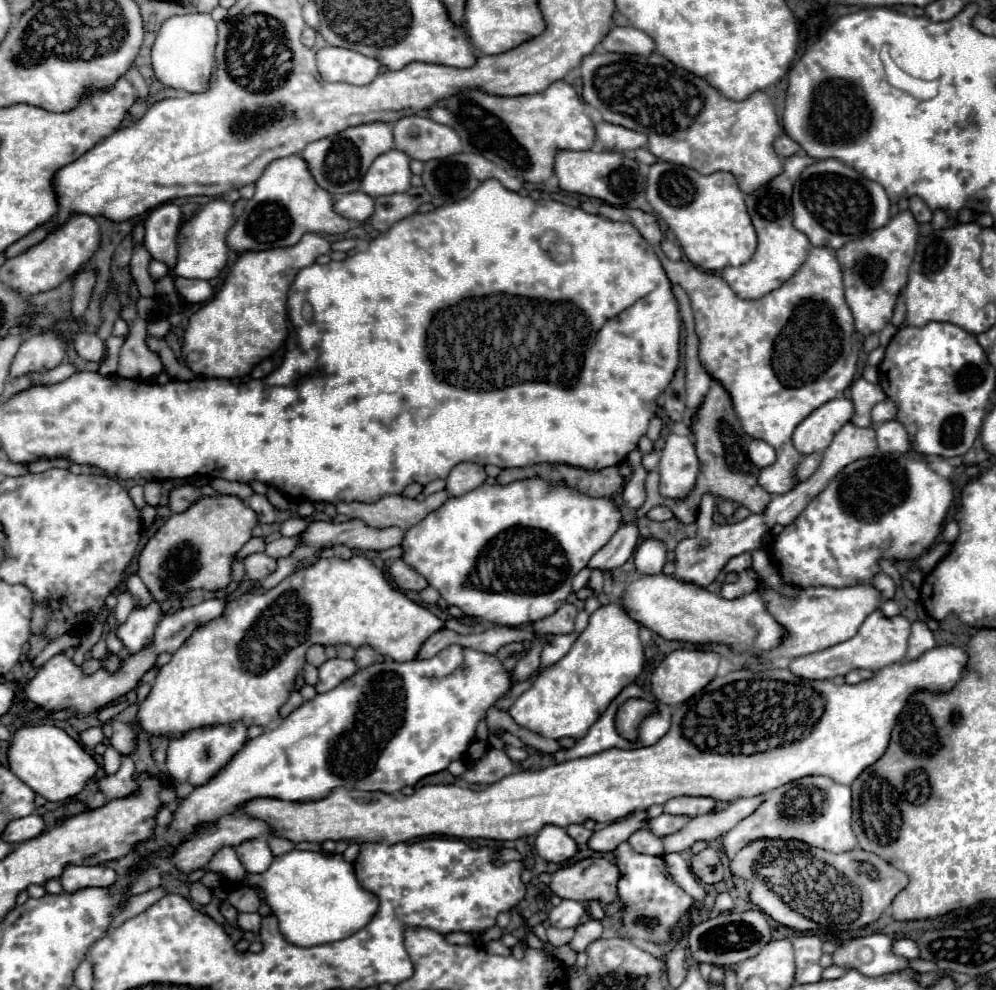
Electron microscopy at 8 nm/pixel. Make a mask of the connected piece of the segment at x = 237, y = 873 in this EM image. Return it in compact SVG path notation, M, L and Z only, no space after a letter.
M222 848L222 850L218 850L212 856L212 860L208 862L208 870L216 872L218 876L222 876L226 880L232 880L232 882L238 882L246 874L246 870L240 864L234 848Z

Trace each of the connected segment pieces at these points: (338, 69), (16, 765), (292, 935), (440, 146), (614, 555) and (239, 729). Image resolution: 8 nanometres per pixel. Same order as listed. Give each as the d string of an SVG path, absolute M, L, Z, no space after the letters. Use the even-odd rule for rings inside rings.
M336 46L320 48L316 52L316 62L320 76L326 82L346 82L346 84L362 86L362 84L370 84L380 72L378 60Z
M40 724L40 726L20 726L12 732L8 740L8 768L24 784L28 784L36 794L50 802L62 802L76 796L88 778L98 770L94 758L72 740L62 728Z
M292 850L288 854L276 856L266 872L248 872L242 884L258 888L264 894L266 904L278 918L282 936L296 946L318 946L344 940L364 928L378 908L376 896L360 888L354 866L346 862L342 854L324 856L320 852Z
M424 116L400 118L394 128L394 148L414 160L428 162L462 152L460 136L450 126L438 124Z
M626 522L610 538L610 542L590 558L588 568L590 570L602 570L602 572L614 570L614 568L622 566L632 556L636 544L638 544L638 528L636 528L636 524Z
M232 722L232 724L194 728L194 730L184 732L182 736L172 736L168 740L168 750L166 750L166 774L176 784L184 784L184 782L188 782L192 786L206 784L246 744L246 740L248 740L246 730L248 728L244 726L244 722Z

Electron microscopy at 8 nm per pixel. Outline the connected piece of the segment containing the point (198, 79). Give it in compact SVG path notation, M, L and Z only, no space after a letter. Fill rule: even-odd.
M192 12L184 16L170 16L160 26L152 46L152 68L156 78L168 88L184 90L190 94L208 90L216 42L218 42L218 28L210 14Z

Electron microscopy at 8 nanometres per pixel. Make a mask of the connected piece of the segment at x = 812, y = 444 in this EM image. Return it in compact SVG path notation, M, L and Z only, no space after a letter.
M834 398L822 404L796 426L792 436L794 448L804 456L826 450L834 434L852 418L852 414L854 406L848 398Z

